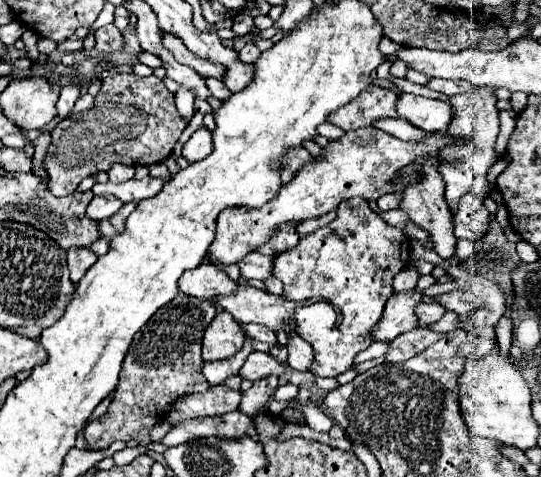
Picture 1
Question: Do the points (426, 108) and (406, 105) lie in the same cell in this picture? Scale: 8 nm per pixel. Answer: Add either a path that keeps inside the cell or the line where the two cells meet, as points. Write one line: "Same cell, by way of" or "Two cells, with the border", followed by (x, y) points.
Same cell, by way of (416, 108)

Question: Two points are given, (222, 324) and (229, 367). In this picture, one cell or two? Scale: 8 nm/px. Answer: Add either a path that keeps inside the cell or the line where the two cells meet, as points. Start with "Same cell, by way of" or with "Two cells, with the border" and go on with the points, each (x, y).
Two cells, with the border (205, 363), (231, 358), (242, 350), (247, 337)

